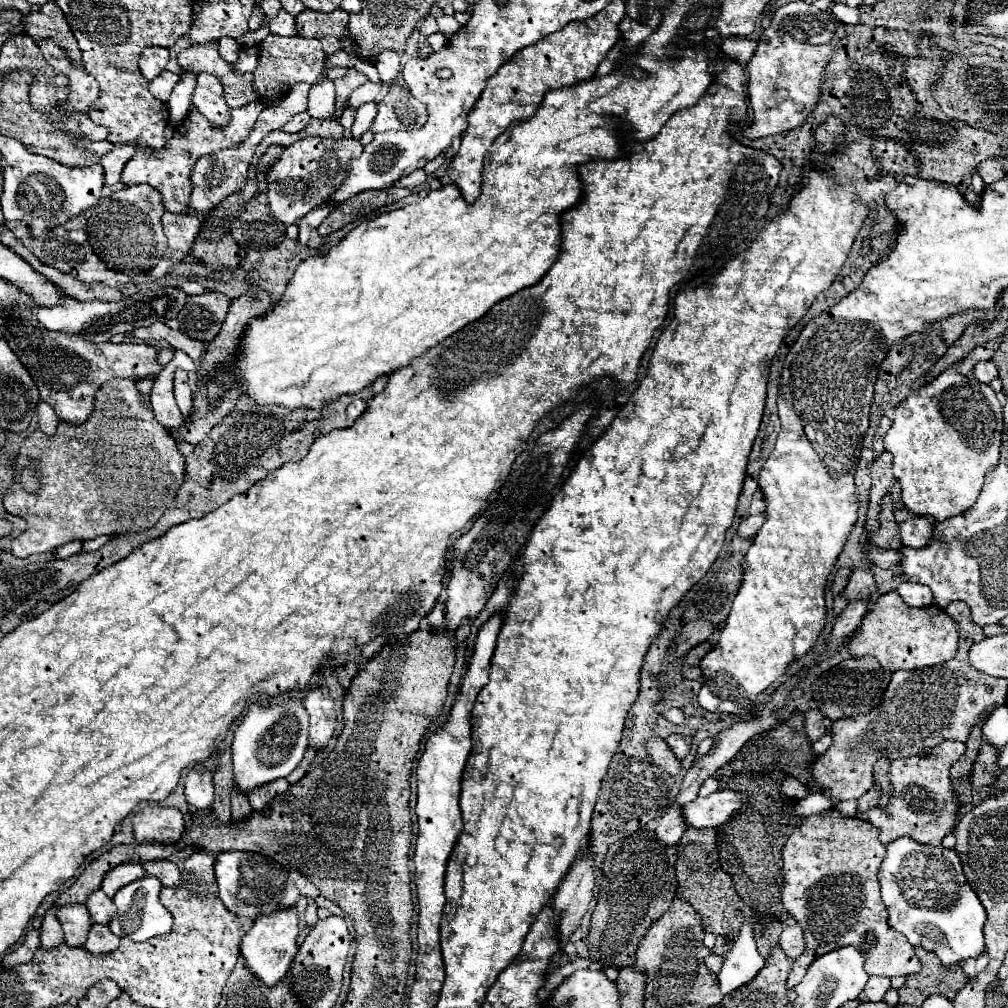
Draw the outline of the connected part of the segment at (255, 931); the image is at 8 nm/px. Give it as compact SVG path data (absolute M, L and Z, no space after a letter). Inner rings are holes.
M285 909L285 911L275 911L273 915L259 915L255 919L255 925L245 933L245 939L241 941L241 955L245 957L245 965L265 983L265 985L275 985L279 983L299 947L297 947L297 935L299 935L299 915L297 915L297 909Z

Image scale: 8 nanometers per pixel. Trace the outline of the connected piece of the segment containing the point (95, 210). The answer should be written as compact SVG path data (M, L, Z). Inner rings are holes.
M135 185L135 187L123 187L121 191L111 193L109 197L101 199L101 203L97 203L97 207L91 207L87 211L87 235L89 235L89 245L93 247L93 251L97 251L97 255L101 255L103 259L107 259L107 263L121 271L121 273L129 273L129 275L139 275L139 273L147 273L151 267L155 267L163 253L167 251L167 239L161 227L161 217L163 217L163 203L161 203L161 195L157 189L149 187L149 185ZM121 253L133 253L133 259L123 259L125 265L131 265L131 269L119 269L119 259Z

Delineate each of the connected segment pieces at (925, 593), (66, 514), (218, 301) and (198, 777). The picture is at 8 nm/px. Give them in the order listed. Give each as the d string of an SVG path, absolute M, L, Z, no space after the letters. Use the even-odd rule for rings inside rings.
M901 583L897 587L897 593L901 595L901 599L909 605L909 607L927 607L933 603L933 595L929 591L929 587L921 585L921 583Z
M111 379L109 383L105 383L105 385L97 391L95 411L93 411L93 415L91 415L83 425L69 425L69 427L67 427L65 423L59 423L55 435L45 435L41 429L37 429L37 431L33 431L29 437L25 437L25 439L21 441L19 457L17 457L17 463L15 463L15 467L19 467L19 469L13 471L11 487L1 495L1 497L3 497L3 507L5 507L5 511L27 521L27 529L11 541L11 555L13 555L13 557L25 559L25 557L35 555L35 553L47 553L47 551L53 551L53 549L69 543L69 541L77 541L77 539L79 539L79 541L87 541L87 539L95 539L95 537L99 537L99 535L127 535L127 533L145 531L145 529L153 527L153 525L159 521L159 517L163 515L163 511L167 509L167 505L175 499L175 495L177 495L177 491L179 491L179 487L181 487L181 483L183 483L183 477L185 477L185 457L179 453L177 443L173 441L173 437L169 437L167 429L155 421L153 411L151 411L151 405L145 405L145 403L143 403L143 399L141 399L135 383L137 383L135 379ZM31 461L37 461L37 473L39 473L37 477L39 477L39 483L41 483L41 487L39 487L37 491L33 491L33 493L31 493L31 491L25 491L25 487L21 485L21 479L19 479L21 469L29 467Z
M201 293L201 295L189 295L185 301L185 307L179 311L177 321L179 329L199 341L213 341L217 337L217 331L221 329L221 323L225 321L229 299L221 293Z
M189 771L185 777L185 799L191 809L213 807L213 775L211 771Z

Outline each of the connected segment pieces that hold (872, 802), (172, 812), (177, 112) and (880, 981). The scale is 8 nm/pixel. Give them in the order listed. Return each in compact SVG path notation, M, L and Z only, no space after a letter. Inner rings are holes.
M873 783L873 787L857 801L859 803L859 811L867 811L867 809L871 809L871 807L875 807L877 805L877 801L879 801L879 797L881 797L881 789Z
M147 805L133 815L133 835L137 843L177 843L183 829L183 815L175 807Z
M189 71L181 73L181 79L179 79L177 87L173 89L169 101L167 101L169 117L173 121L181 121L189 113L189 109L191 109L191 93L195 89L195 79L197 79L195 73L189 73Z
M871 977L865 985L865 999L867 1001L883 1001L885 993L891 989L891 979L889 977Z

